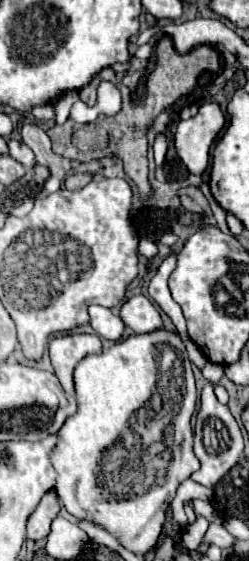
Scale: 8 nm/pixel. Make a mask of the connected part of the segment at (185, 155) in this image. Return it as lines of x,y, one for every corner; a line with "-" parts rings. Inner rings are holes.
206,102
200,106
198,114
190,120
182,120
176,128
174,144
180,160
190,172
202,174
210,160
210,146
218,132
222,130
226,118
216,102

